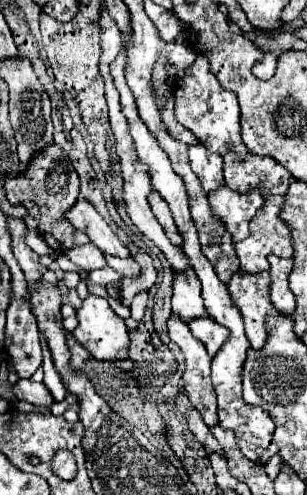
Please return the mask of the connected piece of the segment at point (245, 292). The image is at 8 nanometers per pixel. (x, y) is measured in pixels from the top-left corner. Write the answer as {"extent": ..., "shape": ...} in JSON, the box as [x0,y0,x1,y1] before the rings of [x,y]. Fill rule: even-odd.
{"extent":[228,272,276,350],"shape":[[[234,272],[228,284],[230,296],[238,310],[242,310],[242,318],[246,324],[246,336],[254,350],[262,348],[266,342],[266,316],[274,314],[276,308],[270,302],[270,274],[258,272]]]}

